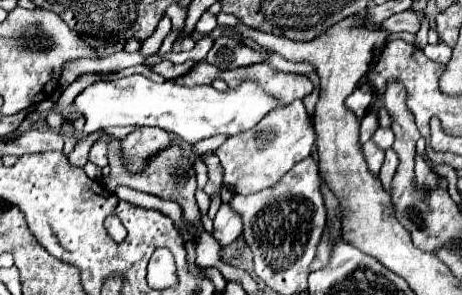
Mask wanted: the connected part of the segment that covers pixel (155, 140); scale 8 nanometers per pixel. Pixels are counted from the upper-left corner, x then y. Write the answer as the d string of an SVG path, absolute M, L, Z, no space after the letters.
M143 126L121 138L121 154L125 156L127 170L141 172L145 164L169 146L169 132L161 128Z

